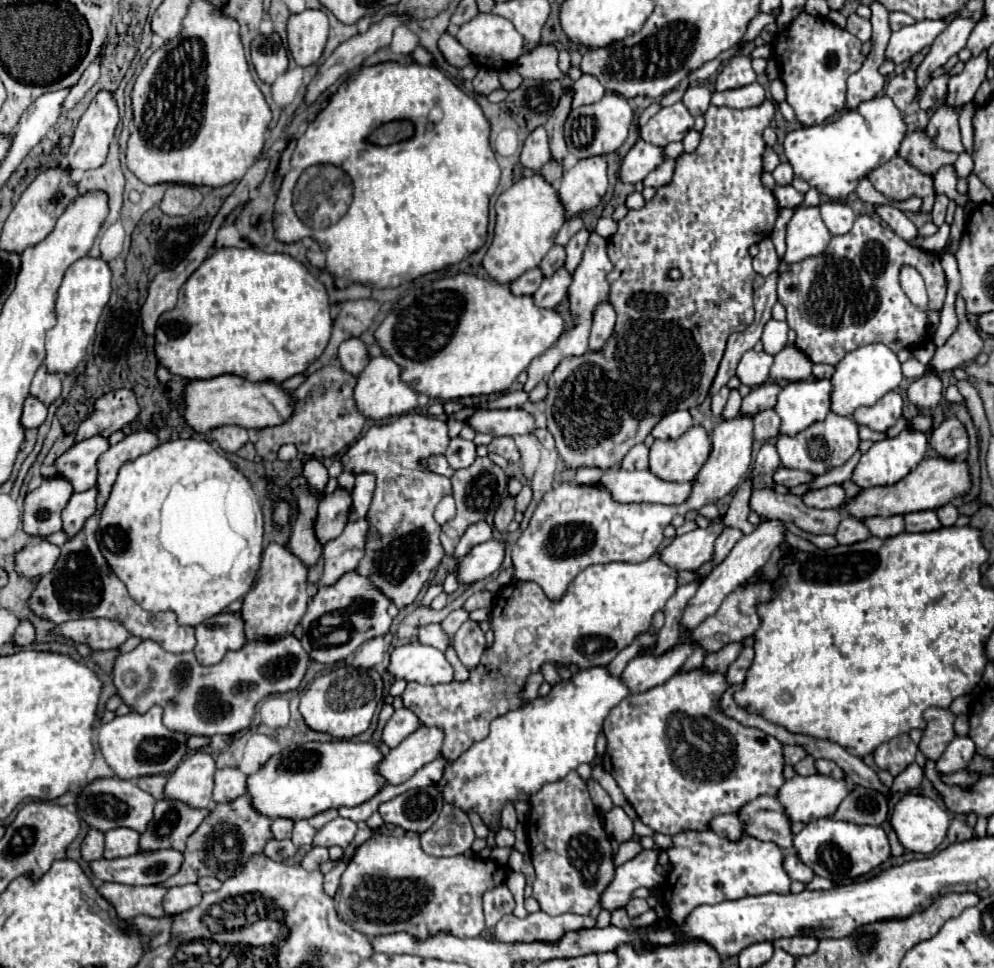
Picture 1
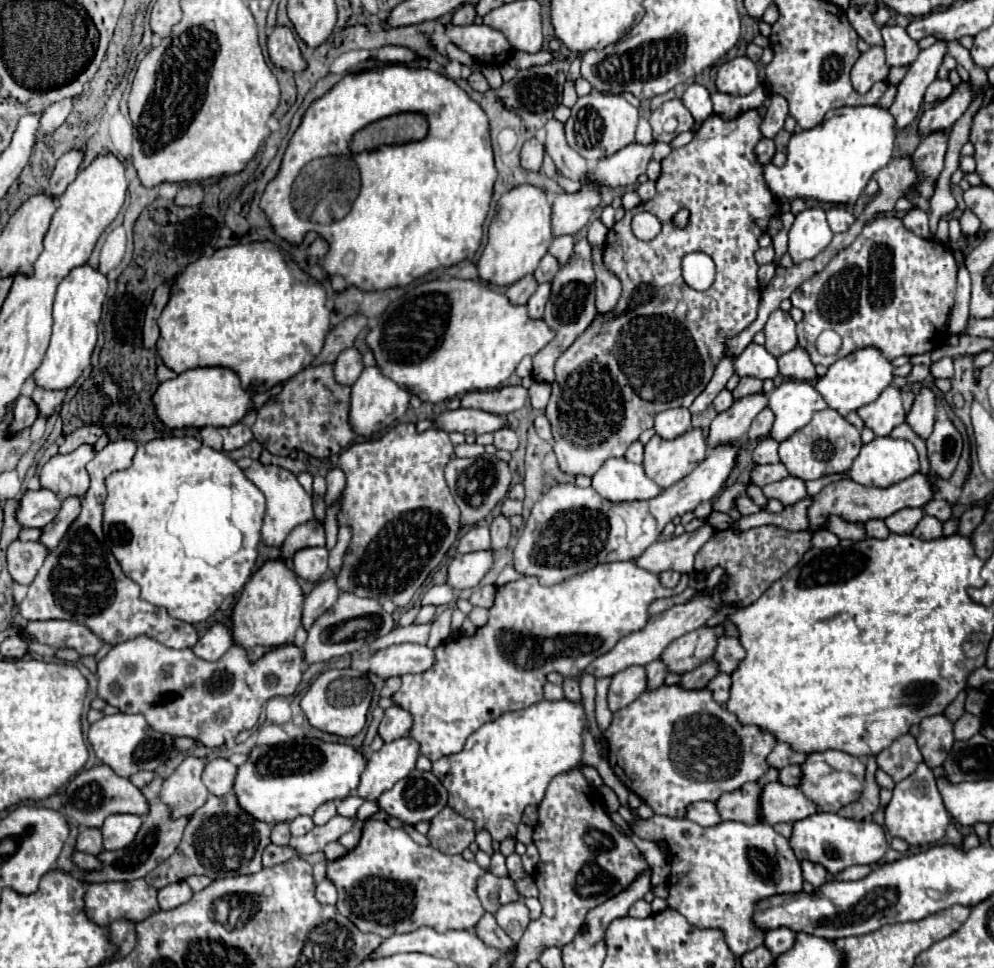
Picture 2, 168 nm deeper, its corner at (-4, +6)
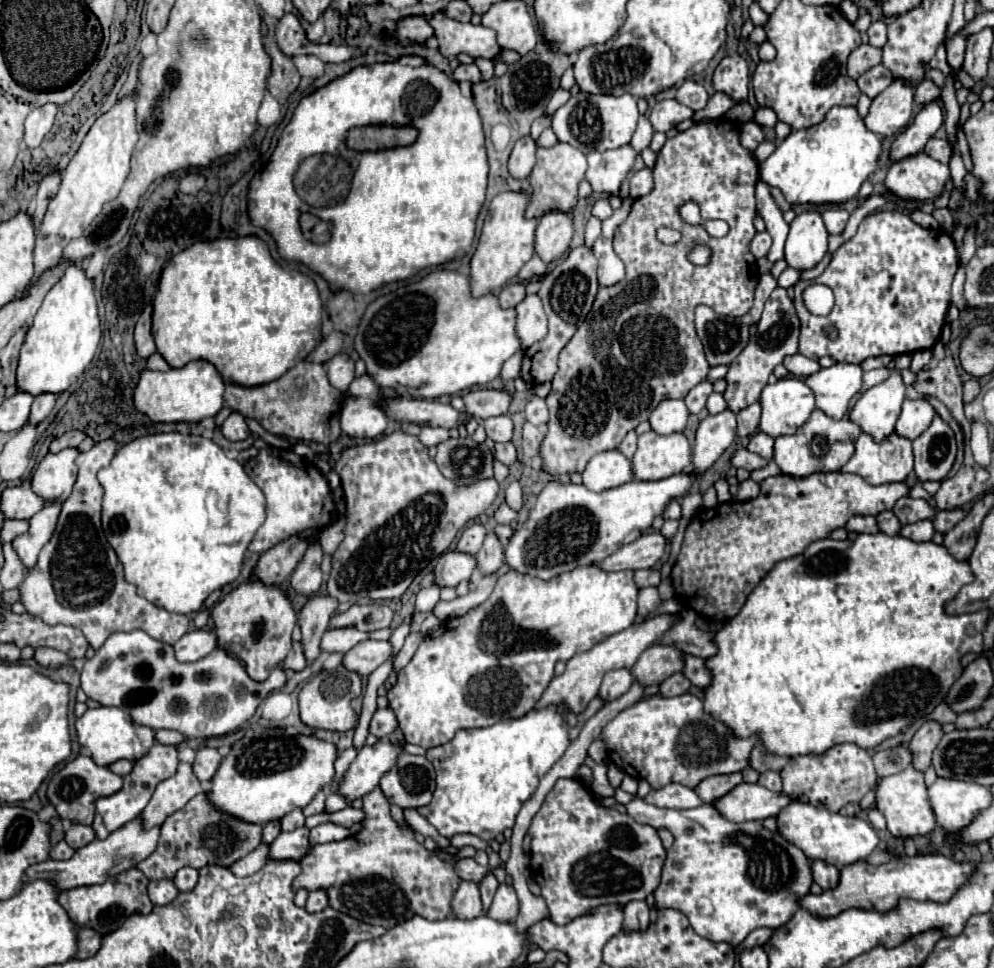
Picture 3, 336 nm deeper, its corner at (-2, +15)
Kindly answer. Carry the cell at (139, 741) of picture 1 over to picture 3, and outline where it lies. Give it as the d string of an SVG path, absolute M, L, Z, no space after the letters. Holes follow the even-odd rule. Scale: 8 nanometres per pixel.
M100 706L100 708L94 708L94 710L86 710L86 714L76 720L76 732L78 732L80 744L90 750L92 760L98 766L108 766L108 764L118 762L118 760L136 762L136 760L144 758L150 752L150 748L156 744L152 728L134 724L132 716L126 710L110 708L110 706Z

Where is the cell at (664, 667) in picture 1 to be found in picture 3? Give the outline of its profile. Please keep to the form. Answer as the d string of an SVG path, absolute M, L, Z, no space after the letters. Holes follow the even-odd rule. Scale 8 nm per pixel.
M620 668L620 670L610 670L604 680L602 680L602 688L600 688L600 696L610 702L622 694L628 692L628 688L632 686L634 678L632 672L628 668Z

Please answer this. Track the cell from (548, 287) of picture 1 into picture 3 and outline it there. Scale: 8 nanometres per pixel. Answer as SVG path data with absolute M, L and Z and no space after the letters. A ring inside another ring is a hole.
M528 294L518 306L518 338L522 340L522 350L528 350L534 342L546 336L546 314L538 294Z

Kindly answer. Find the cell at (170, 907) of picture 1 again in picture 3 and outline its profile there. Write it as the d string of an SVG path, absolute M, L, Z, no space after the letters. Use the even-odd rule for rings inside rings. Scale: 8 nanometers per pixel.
M156 880L156 882L150 882L148 894L150 894L152 904L164 906L164 904L170 904L178 896L178 888L174 886L172 880Z

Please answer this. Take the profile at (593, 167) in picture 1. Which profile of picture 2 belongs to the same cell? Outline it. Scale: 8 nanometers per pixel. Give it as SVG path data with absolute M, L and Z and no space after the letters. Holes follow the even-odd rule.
M586 185L576 195L558 195L552 203L552 235L576 235L586 227L592 209L600 203L598 189Z

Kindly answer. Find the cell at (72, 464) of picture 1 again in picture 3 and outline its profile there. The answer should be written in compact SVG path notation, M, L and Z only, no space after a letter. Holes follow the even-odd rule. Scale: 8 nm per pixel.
M66 448L58 454L48 452L32 476L34 492L46 502L64 502L78 476L78 466L74 464L78 454L78 448Z

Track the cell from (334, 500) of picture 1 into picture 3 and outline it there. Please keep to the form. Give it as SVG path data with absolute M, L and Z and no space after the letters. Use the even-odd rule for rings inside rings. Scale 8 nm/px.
M290 536L278 542L260 556L254 568L254 576L258 576L266 584L282 584L292 574L306 548L308 542L300 536Z

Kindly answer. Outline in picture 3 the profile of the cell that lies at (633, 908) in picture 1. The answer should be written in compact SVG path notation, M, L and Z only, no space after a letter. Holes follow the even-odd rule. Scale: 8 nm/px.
M632 900L624 908L624 928L648 928L650 914L644 900Z

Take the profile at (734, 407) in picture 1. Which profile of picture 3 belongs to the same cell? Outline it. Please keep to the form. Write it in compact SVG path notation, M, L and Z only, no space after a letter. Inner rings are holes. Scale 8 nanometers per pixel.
M776 288L772 296L766 300L762 318L758 322L758 336L750 338L750 344L740 352L738 360L730 362L730 368L726 374L728 388L724 392L726 404L730 410L738 412L760 400L760 394L764 386L768 384L768 376L772 374L774 366L782 362L782 356L798 352L798 334L800 334L800 322L794 312L794 304L788 298L788 292L784 288Z

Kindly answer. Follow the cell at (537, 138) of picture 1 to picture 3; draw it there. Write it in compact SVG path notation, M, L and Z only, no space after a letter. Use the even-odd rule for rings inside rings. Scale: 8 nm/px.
M524 136L514 144L508 160L508 170L514 178L528 178L536 164L536 142L532 136Z

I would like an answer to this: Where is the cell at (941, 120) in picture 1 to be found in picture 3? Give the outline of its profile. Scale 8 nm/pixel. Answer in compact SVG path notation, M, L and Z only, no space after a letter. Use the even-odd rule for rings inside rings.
M918 152L894 162L884 184L900 198L932 200L940 196L948 176L948 166L940 164L924 152Z

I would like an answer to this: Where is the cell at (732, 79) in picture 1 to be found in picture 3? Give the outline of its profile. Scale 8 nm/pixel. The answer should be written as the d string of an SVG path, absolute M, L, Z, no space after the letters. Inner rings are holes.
M740 54L726 56L714 72L714 90L732 96L736 102L746 100L748 82L750 82L748 62Z

